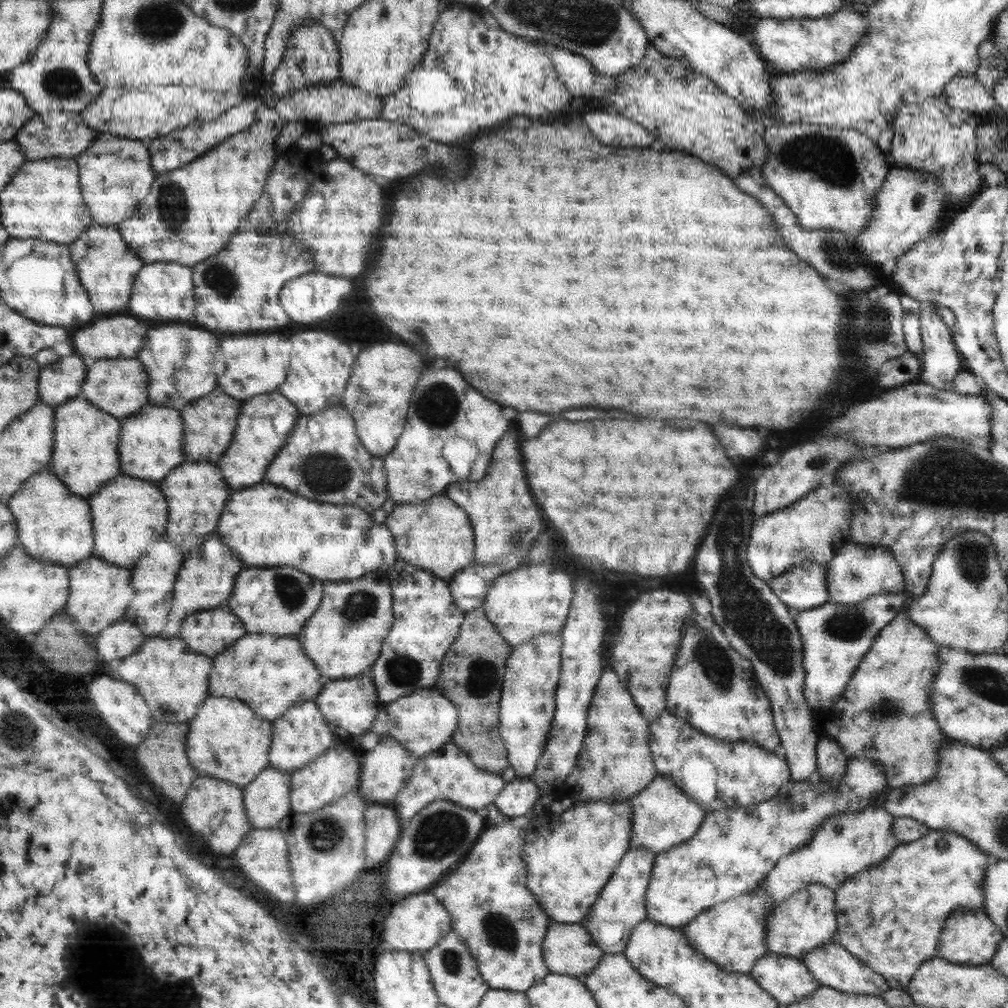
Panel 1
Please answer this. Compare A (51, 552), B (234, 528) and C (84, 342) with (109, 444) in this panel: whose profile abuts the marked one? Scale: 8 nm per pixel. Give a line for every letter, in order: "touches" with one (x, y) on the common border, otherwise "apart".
A: touches (64, 484)
B: apart
C: apart

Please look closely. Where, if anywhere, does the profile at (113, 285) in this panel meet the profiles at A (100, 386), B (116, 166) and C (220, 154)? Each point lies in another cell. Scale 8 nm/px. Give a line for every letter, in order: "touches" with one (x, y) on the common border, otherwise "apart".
A: apart
B: touches (104, 224)
C: touches (127, 245)

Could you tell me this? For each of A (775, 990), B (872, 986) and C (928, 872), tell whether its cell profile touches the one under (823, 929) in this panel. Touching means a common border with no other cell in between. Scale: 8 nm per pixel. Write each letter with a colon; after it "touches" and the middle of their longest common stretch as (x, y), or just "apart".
A: touches (784, 955)
B: touches (815, 947)
C: touches (834, 915)

